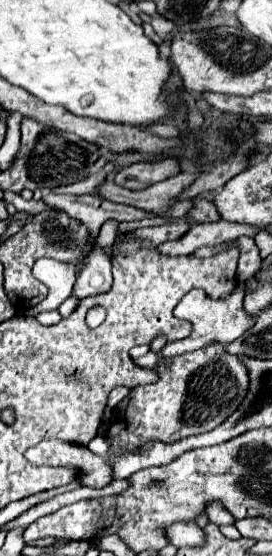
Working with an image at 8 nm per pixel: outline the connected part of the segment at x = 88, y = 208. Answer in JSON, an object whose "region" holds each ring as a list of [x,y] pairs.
{"region":[[[49,192],[43,196],[43,202],[51,208],[63,210],[71,214],[73,218],[81,220],[83,224],[87,222],[91,234],[99,234],[99,228],[105,220],[115,218],[119,222],[129,222],[129,220],[143,220],[143,218],[155,218],[157,214],[151,214],[147,210],[139,210],[135,206],[127,204],[115,204],[109,200],[103,200],[95,194],[89,196],[67,196],[67,194],[55,194]]]}

